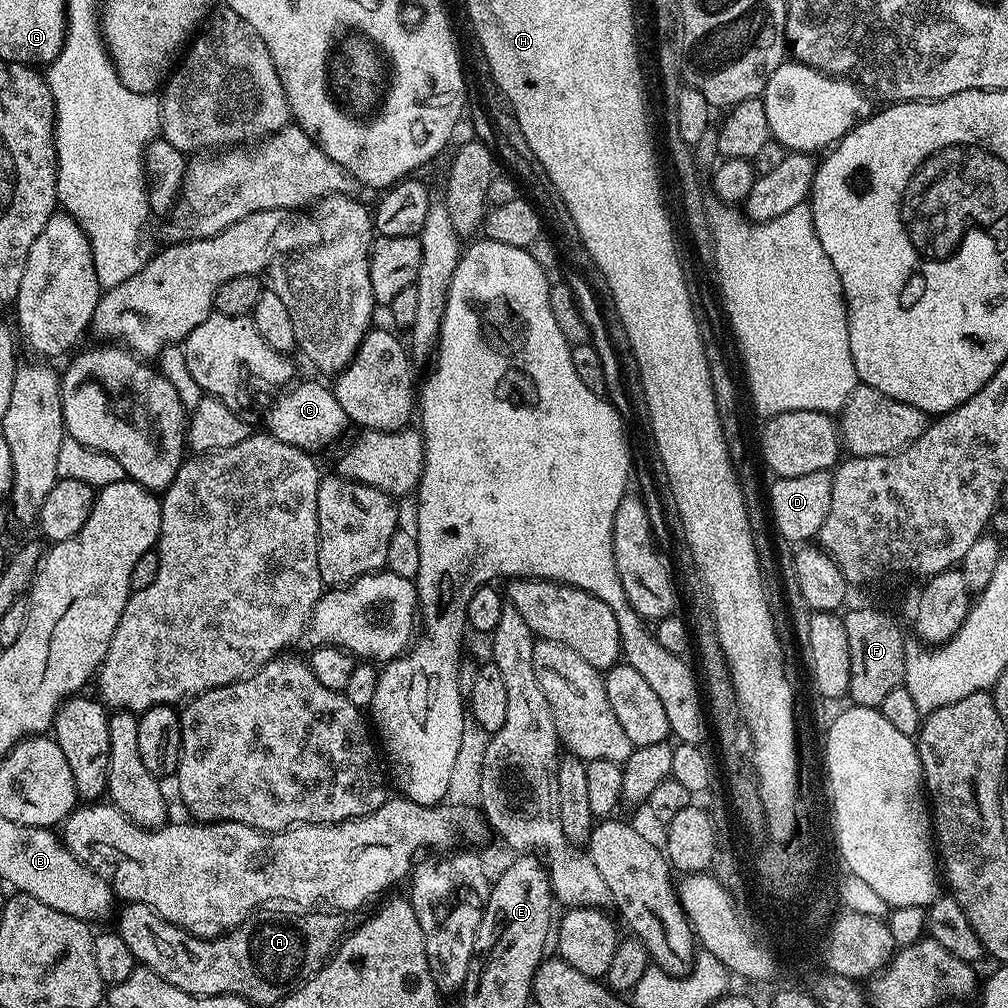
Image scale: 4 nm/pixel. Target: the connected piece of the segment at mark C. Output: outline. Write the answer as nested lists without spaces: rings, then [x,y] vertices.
[[[304,380],[285,387],[280,396],[268,408],[263,427],[269,436],[278,438],[290,446],[298,446],[306,452],[319,453],[319,448],[328,448],[347,428],[350,421],[346,410],[338,406],[338,398],[331,387],[316,380]]]

